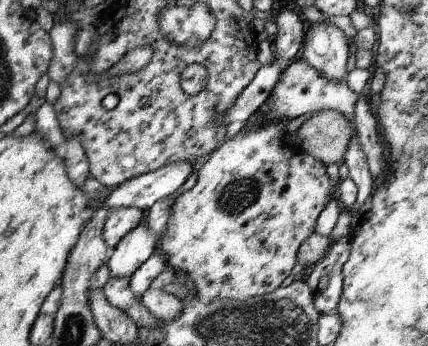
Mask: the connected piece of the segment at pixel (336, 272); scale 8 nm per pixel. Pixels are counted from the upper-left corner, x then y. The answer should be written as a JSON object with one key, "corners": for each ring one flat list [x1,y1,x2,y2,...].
{"corners":[[350,235,337,239,331,243,326,256,315,264,312,273,304,277,304,280,313,285,315,306,320,315,337,310,343,291,343,266,350,253]]}

